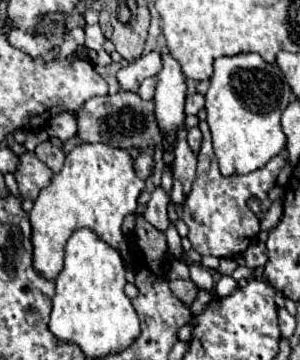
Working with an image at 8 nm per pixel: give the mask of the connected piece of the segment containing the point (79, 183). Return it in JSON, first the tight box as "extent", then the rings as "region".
{"extent":[30,143,144,280],"region":[[[108,143],[76,145],[66,155],[62,171],[54,173],[50,185],[40,191],[30,211],[36,271],[55,280],[64,265],[66,241],[80,227],[96,231],[100,239],[120,253],[130,253],[120,225],[124,215],[136,211],[136,201],[142,189],[144,181],[134,173],[134,157],[128,149],[118,149]]]}

